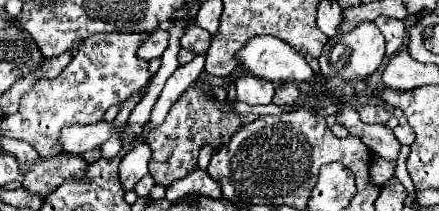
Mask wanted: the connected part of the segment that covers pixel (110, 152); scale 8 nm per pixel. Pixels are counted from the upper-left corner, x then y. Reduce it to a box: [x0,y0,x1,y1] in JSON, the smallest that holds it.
[102,134,122,158]

